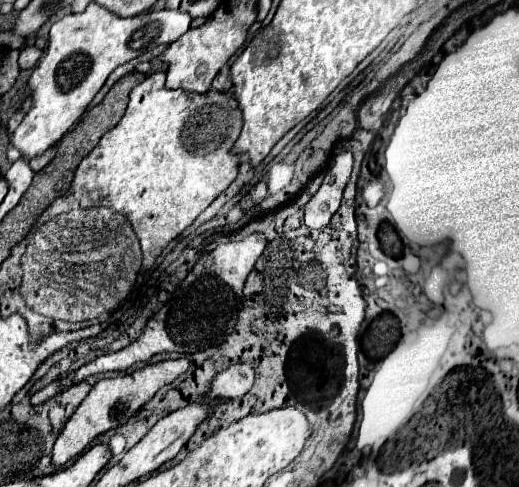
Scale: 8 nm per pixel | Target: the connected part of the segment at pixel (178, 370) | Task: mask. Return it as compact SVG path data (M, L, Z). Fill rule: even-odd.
M185 358L163 360L163 362L149 364L149 366L141 368L141 370L135 370L135 372L125 374L125 376L117 376L117 378L109 378L109 380L99 380L91 388L87 398L79 404L75 414L67 420L65 428L61 430L61 434L59 434L59 438L57 438L55 446L53 446L51 464L55 468L61 468L71 458L77 458L97 436L105 434L111 428L117 428L117 426L125 424L147 400L151 400L155 396L155 392L159 388L163 388L165 384L171 384L187 368L189 368L189 360L185 360Z

